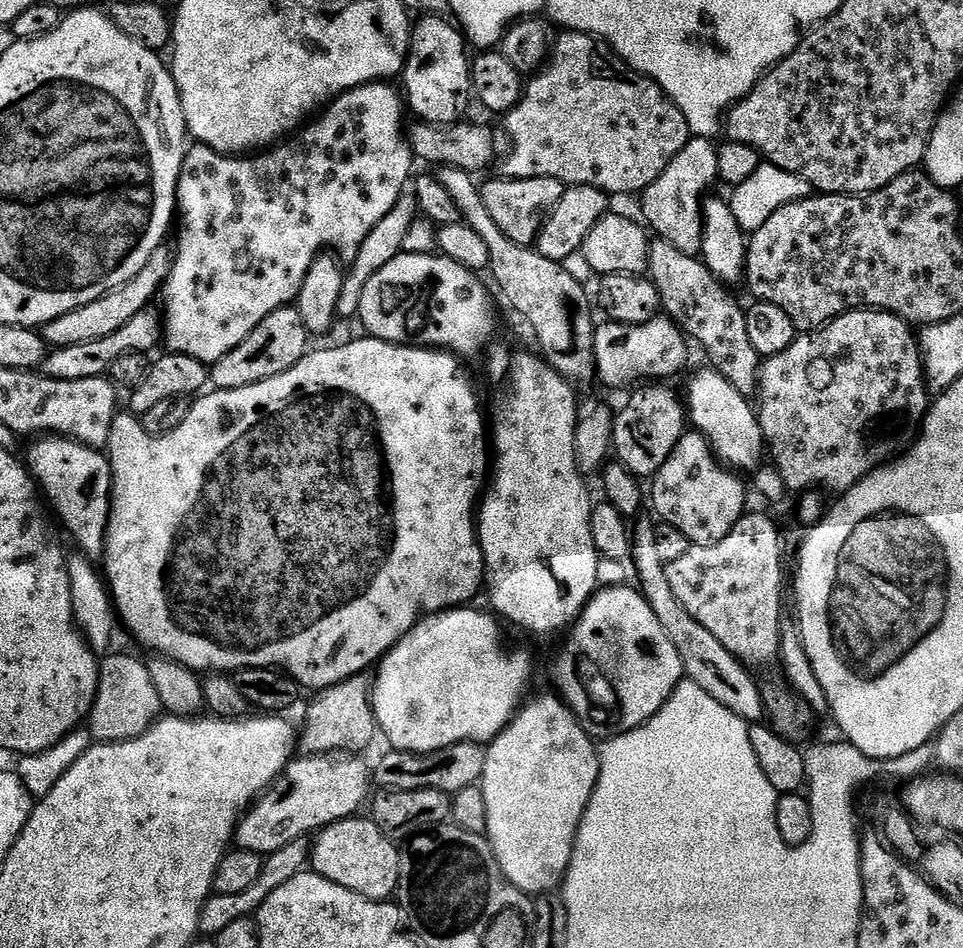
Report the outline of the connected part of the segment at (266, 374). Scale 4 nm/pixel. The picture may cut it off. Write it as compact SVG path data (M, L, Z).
M296 307L274 310L274 314L262 318L262 322L254 326L246 342L234 346L234 350L230 350L226 358L211 365L211 387L217 392L225 392L242 390L242 386L254 386L258 382L266 382L266 378L274 378L290 370L302 357L307 356L310 351L308 340L310 341L310 333L306 330L306 326L302 326L302 314L298 314Z

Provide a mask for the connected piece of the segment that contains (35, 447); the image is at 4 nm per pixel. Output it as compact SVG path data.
M45 434L28 448L26 467L43 499L52 503L58 519L72 535L79 551L89 558L104 554L104 537L108 532L108 511L112 508L112 466L103 451L88 448L66 436Z

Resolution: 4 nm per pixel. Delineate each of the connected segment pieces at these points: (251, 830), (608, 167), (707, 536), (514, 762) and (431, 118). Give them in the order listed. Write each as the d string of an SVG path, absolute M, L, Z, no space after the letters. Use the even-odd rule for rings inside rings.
M304 754L299 758L293 759L271 788L240 817L234 840L243 851L261 854L277 852L282 850L282 846L305 839L329 824L355 817L363 804L365 807L370 796L370 768L360 761L359 755Z
M564 30L559 34L561 36L557 40L555 37L554 43L551 45L550 55L544 67L525 83L520 101L503 117L504 132L508 135L509 142L512 143L512 149L505 154L504 161L501 162L499 175L506 180L554 178L562 181L566 186L581 184L591 188L600 188L601 191L608 193L609 197L612 198L628 196L631 192L643 193L645 188L649 188L660 177L662 170L666 170L669 162L688 145L690 133L682 110L678 110L676 103L649 76L644 76L641 72L629 68L604 41L596 39L595 36L587 36L584 32Z
M695 430L685 431L678 446L674 446L670 458L666 458L662 470L651 477L650 508L652 504L663 523L682 530L689 545L722 542L722 538L726 538L740 517L745 515L746 486L727 474L732 475L714 459L707 440Z
M556 694L534 696L517 711L504 731L487 745L488 757L482 781L488 827L486 839L496 857L496 865L519 892L527 892L532 898L555 893L552 891L561 887L564 875L568 873L568 864L572 861L580 819L594 794L600 773L597 745L576 721L576 715L563 699Z
M421 15L411 25L408 57L404 59L403 95L406 108L417 121L433 126L447 126L461 119L460 111L470 104L472 75L470 52L465 37L451 19L444 16Z

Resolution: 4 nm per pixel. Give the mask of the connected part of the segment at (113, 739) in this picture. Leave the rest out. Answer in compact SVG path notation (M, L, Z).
M105 655L99 661L100 681L96 701L90 706L92 717L88 723L86 720L91 739L105 744L116 744L119 740L143 736L144 731L156 723L162 712L158 690L154 690L154 682L150 682L145 661L135 660L132 656L112 655Z

